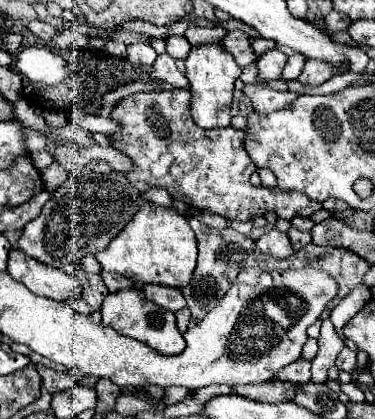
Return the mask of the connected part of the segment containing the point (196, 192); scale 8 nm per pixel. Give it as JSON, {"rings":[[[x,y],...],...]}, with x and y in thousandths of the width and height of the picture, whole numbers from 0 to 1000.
{"rings":[[[461,212],[435,222],[349,227],[312,246],[296,279],[328,298],[328,313],[301,317],[296,332],[317,360],[339,365],[360,384],[360,403],[333,422],[371,451],[371,461],[397,446],[435,446],[461,475],[488,480],[504,499],[557,504],[637,527],[664,527],[669,518],[707,513],[712,504],[771,527],[787,513],[829,518],[840,504],[861,499],[851,480],[829,480],[797,461],[675,446],[664,422],[685,399],[648,351],[648,313],[627,303],[525,303],[509,279],[504,217]]]}

